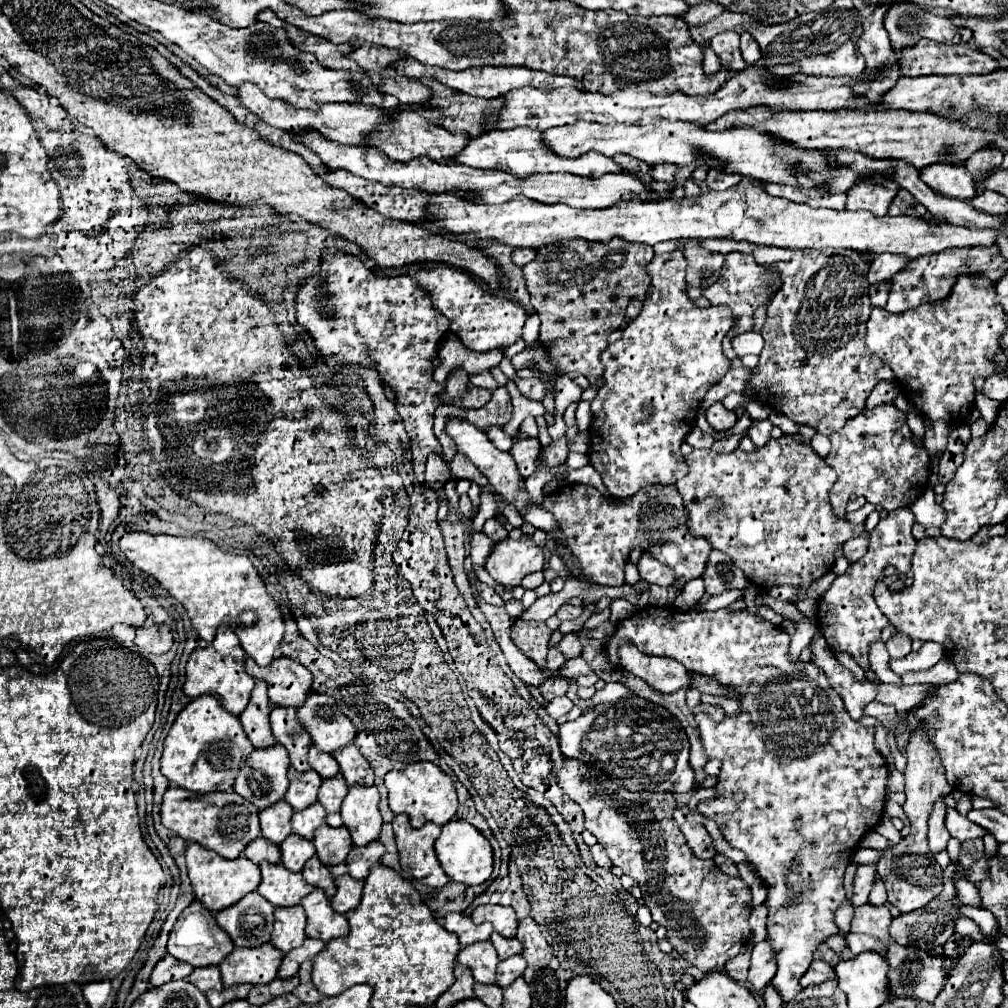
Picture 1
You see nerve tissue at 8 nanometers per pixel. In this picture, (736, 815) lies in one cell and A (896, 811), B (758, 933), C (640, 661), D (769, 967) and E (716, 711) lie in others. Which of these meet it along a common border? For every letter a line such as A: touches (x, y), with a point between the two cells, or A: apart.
A: touches (884, 807)
B: touches (766, 921)
C: touches (649, 653)
D: touches (774, 958)
E: touches (710, 716)

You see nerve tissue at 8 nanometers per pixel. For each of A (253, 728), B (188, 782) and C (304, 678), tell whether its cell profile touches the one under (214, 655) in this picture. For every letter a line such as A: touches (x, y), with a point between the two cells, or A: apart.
A: touches (249, 698)
B: touches (220, 702)
C: touches (247, 672)

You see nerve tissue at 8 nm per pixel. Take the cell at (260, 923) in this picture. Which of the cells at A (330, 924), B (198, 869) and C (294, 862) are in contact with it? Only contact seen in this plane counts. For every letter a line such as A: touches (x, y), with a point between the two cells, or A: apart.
A: apart
B: touches (235, 902)
C: apart

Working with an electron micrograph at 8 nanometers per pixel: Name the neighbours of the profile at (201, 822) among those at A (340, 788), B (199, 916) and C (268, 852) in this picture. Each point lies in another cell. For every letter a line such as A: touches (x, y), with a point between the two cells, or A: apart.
A: apart
B: apart
C: touches (249, 842)

